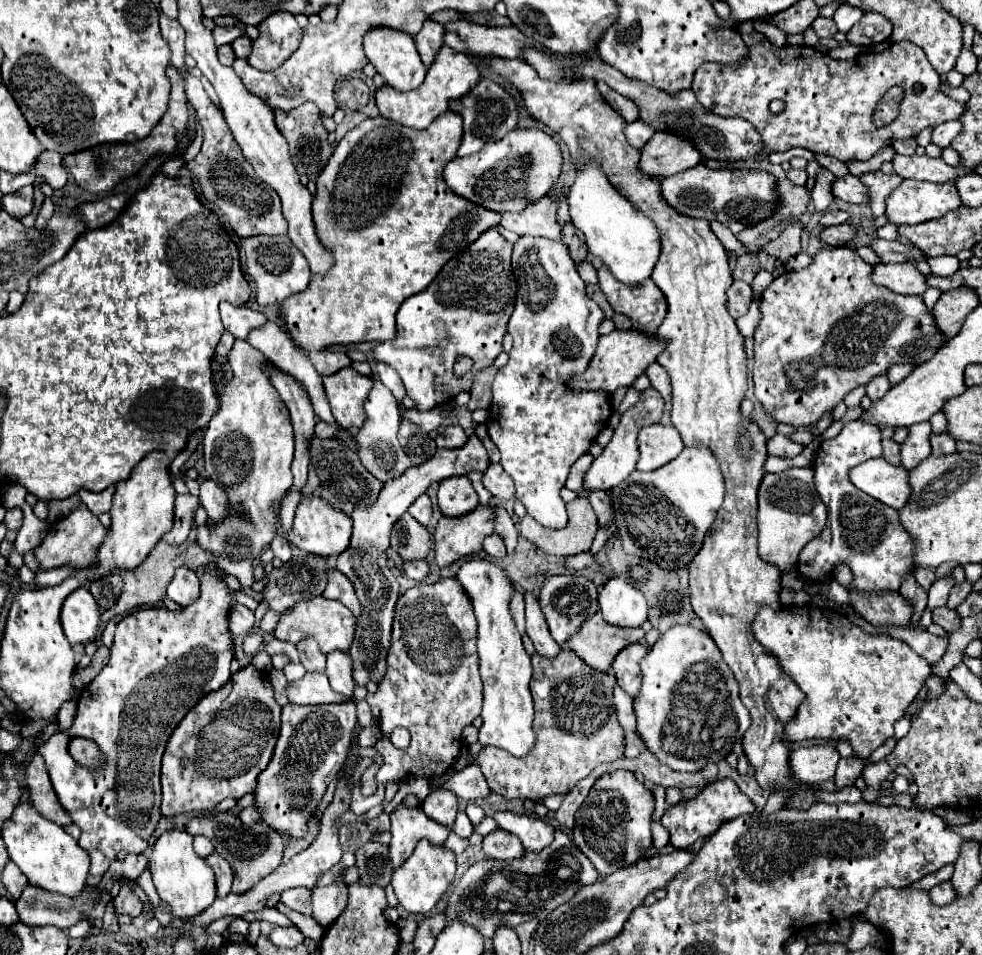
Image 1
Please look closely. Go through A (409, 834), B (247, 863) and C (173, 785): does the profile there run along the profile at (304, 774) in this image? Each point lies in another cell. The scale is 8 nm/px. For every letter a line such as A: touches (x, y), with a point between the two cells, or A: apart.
A: apart
B: touches (271, 827)
C: touches (273, 751)

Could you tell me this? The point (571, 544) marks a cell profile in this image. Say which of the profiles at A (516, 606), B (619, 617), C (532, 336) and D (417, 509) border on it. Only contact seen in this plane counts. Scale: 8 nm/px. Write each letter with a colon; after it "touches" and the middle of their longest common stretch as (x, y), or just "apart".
A: apart
B: apart
C: touches (551, 528)
D: apart

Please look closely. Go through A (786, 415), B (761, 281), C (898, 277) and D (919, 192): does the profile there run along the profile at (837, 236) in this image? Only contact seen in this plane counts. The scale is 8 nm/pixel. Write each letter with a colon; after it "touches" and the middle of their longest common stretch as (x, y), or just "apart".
A: touches (835, 246)
B: apart
C: apart
D: apart

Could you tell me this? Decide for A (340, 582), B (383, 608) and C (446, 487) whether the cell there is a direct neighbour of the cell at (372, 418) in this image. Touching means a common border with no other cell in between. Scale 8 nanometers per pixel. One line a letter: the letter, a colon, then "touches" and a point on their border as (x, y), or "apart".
A: apart
B: touches (400, 475)
C: apart

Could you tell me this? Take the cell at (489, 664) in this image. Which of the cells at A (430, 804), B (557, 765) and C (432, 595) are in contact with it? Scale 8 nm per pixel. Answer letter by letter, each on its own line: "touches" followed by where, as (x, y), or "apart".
A: apart
B: touches (532, 721)
C: touches (475, 640)

